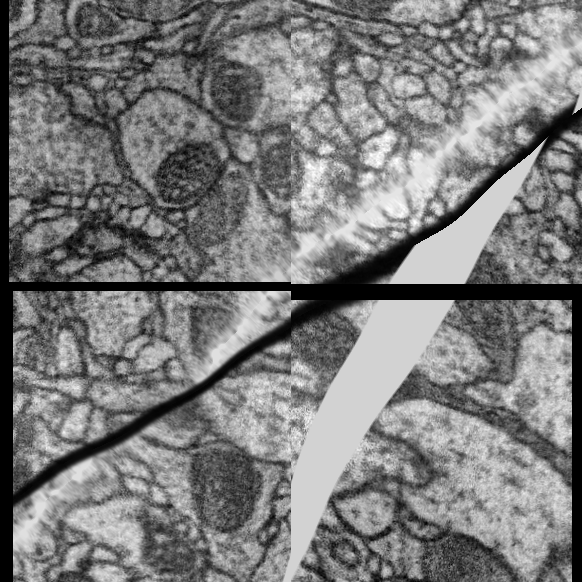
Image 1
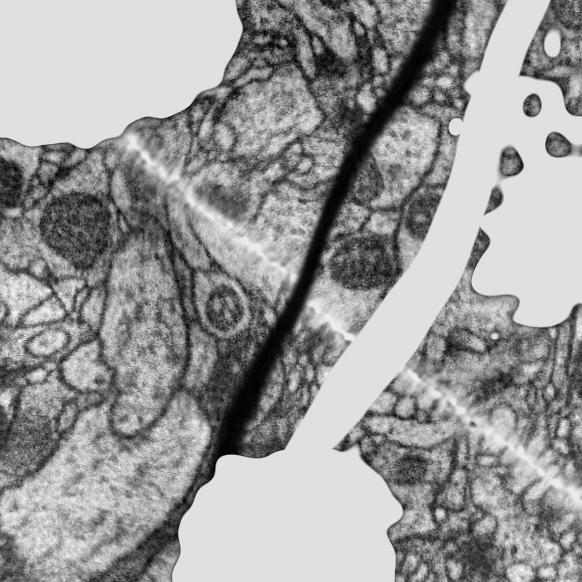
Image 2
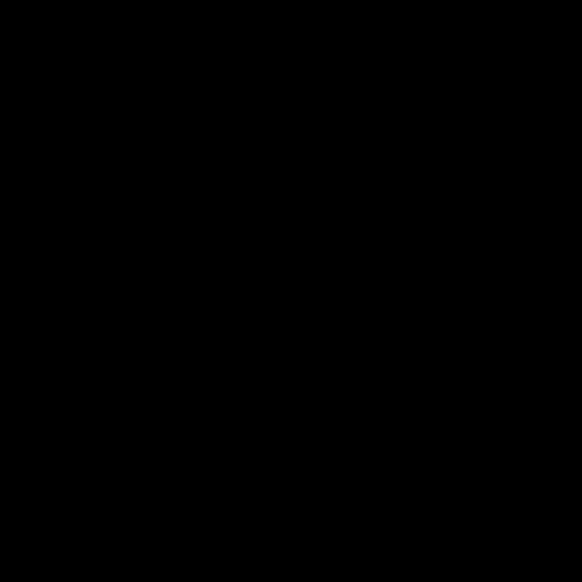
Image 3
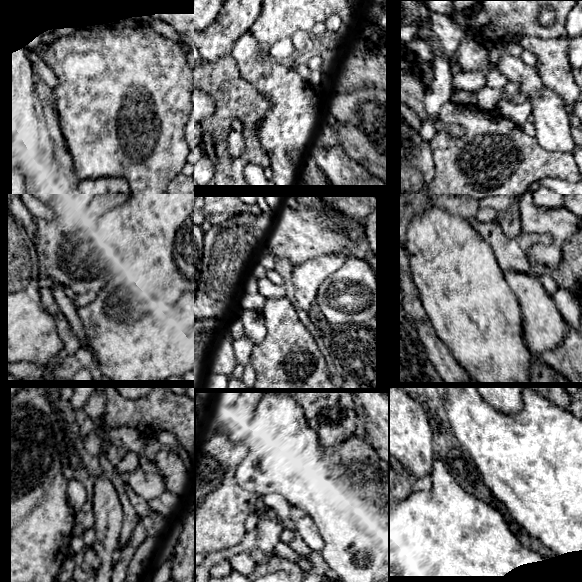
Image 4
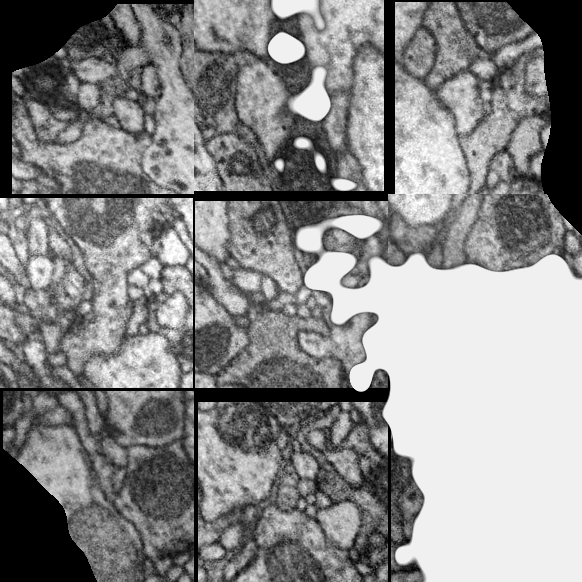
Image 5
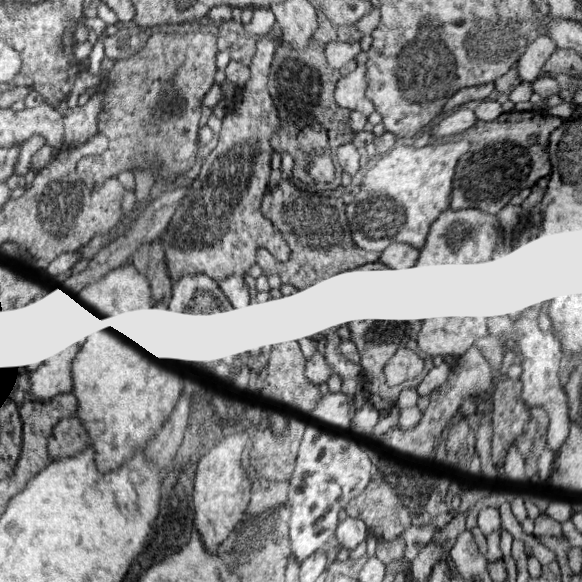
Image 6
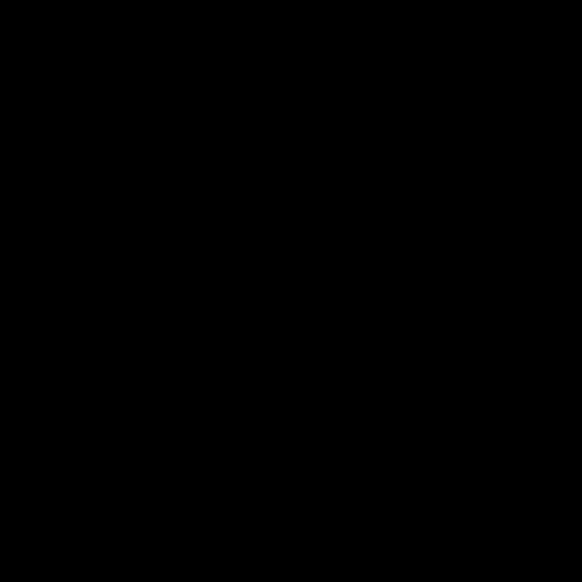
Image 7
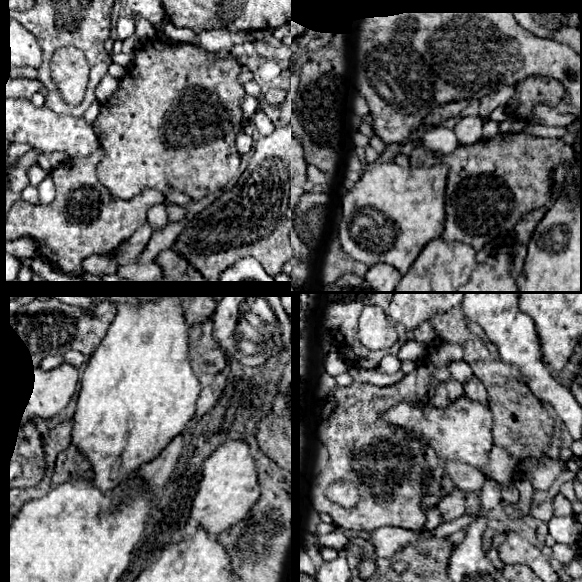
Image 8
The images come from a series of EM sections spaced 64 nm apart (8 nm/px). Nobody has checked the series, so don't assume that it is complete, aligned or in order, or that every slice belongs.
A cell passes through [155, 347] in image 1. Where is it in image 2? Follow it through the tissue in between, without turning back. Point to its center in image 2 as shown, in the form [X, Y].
[208, 122]

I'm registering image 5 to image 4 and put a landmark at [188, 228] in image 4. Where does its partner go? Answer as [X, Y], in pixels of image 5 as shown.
[254, 447]

